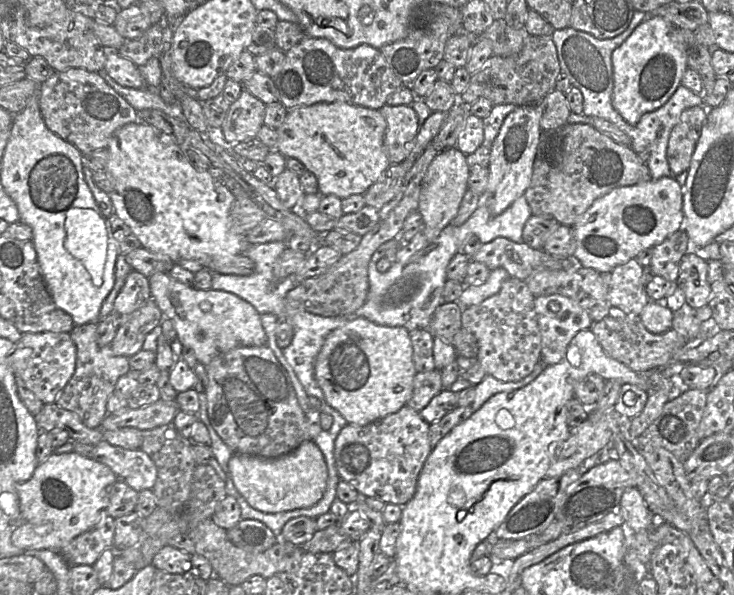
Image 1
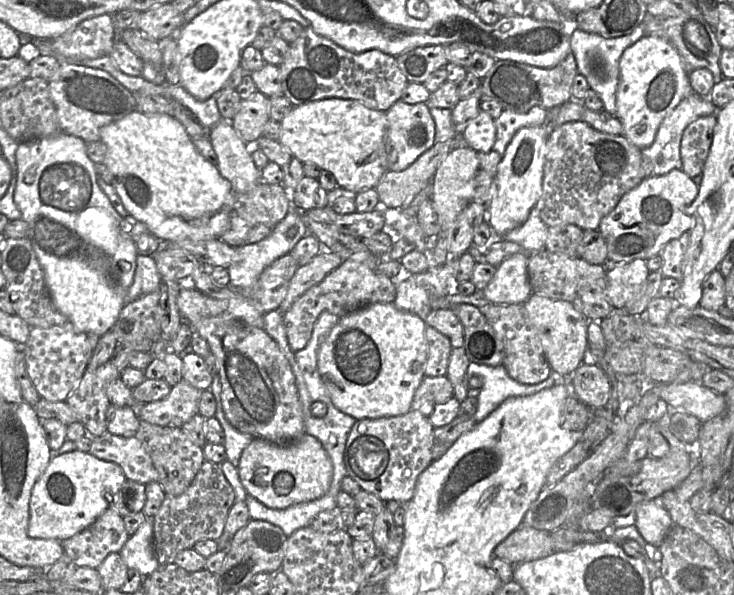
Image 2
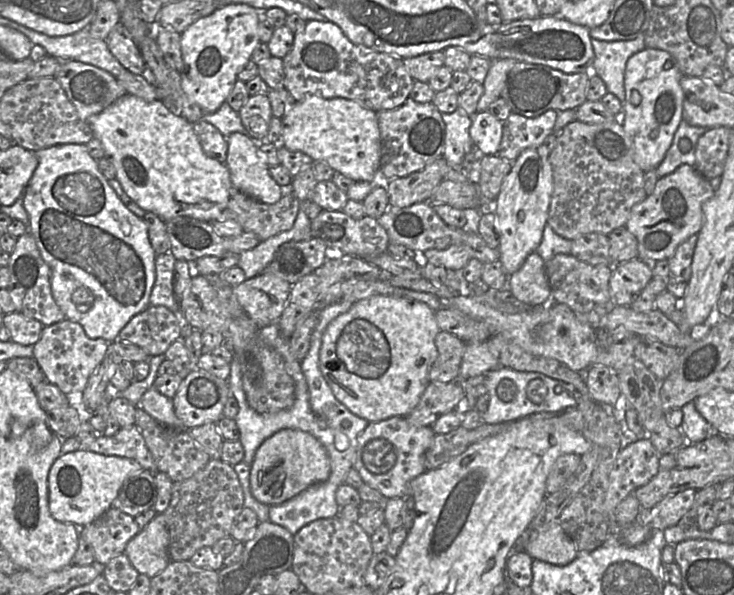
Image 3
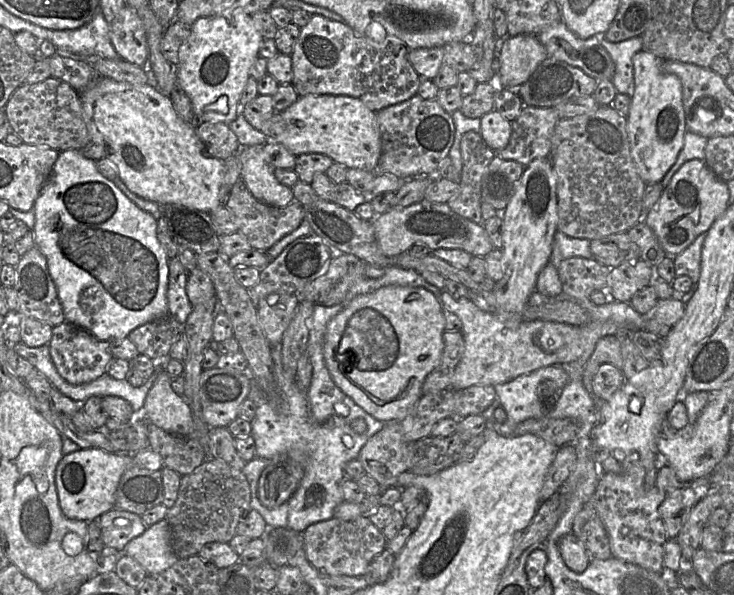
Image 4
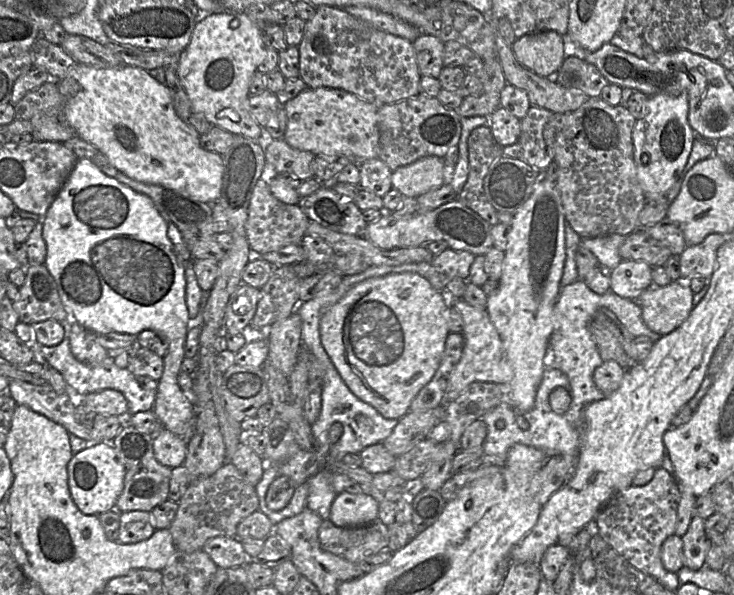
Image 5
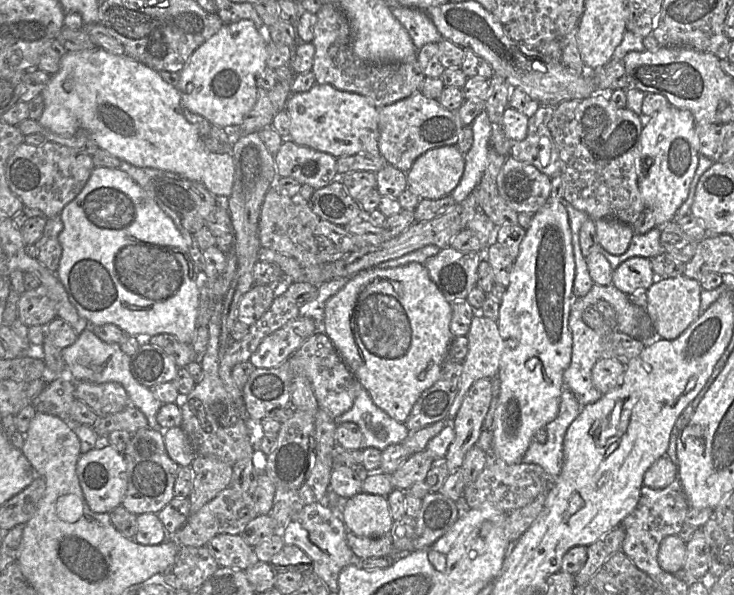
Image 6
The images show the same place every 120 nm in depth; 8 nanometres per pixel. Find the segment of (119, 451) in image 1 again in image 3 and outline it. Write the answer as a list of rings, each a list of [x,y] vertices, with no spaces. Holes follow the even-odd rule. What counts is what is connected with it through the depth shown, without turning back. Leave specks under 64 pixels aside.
[[[136,425],[121,428],[113,436],[99,436],[91,443],[80,443],[79,450],[91,451],[107,456],[119,456],[136,460],[144,470],[158,472],[144,437]]]

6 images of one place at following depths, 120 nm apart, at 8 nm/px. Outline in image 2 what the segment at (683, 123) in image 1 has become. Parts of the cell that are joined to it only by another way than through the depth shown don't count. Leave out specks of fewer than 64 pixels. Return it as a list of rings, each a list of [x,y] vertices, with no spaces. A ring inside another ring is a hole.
[[[715,115],[701,116],[684,130],[680,143],[682,170],[696,181],[699,180],[711,147]]]

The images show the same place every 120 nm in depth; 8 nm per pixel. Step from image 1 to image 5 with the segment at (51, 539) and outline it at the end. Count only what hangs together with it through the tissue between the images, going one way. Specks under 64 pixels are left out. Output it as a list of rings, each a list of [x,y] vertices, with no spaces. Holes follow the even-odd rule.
[[[161,429],[154,435],[154,455],[162,465],[175,468],[183,466],[187,452],[187,440],[167,429]],[[98,442],[75,454],[68,463],[68,485],[71,497],[86,515],[100,515],[116,508],[124,488],[125,466],[111,442]]]

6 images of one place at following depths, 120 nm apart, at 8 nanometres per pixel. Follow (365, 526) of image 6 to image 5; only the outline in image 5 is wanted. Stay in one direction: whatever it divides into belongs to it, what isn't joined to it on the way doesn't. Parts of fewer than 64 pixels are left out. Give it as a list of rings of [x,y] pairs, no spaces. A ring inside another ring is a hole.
[[[361,492],[340,493],[332,503],[328,520],[339,527],[358,527],[378,521],[377,496]]]

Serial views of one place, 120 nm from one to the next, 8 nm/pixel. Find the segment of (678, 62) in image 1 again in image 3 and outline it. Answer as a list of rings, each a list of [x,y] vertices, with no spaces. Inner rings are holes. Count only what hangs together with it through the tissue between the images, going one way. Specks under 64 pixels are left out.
[[[644,48],[632,55],[625,68],[625,101],[620,121],[632,141],[634,159],[644,171],[657,169],[672,145],[674,134],[682,119],[683,91],[680,79],[683,76],[673,57],[664,50]]]

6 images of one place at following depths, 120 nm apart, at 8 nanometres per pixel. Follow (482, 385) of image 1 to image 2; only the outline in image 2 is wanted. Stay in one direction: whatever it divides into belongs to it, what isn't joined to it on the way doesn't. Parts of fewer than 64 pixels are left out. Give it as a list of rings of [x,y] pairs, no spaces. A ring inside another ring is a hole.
[[[470,362],[467,379],[471,376],[483,378],[483,386],[477,396],[476,422],[483,421],[509,397],[524,397],[552,387],[560,379],[556,374],[538,383],[522,384],[512,379],[503,366],[489,366]]]

